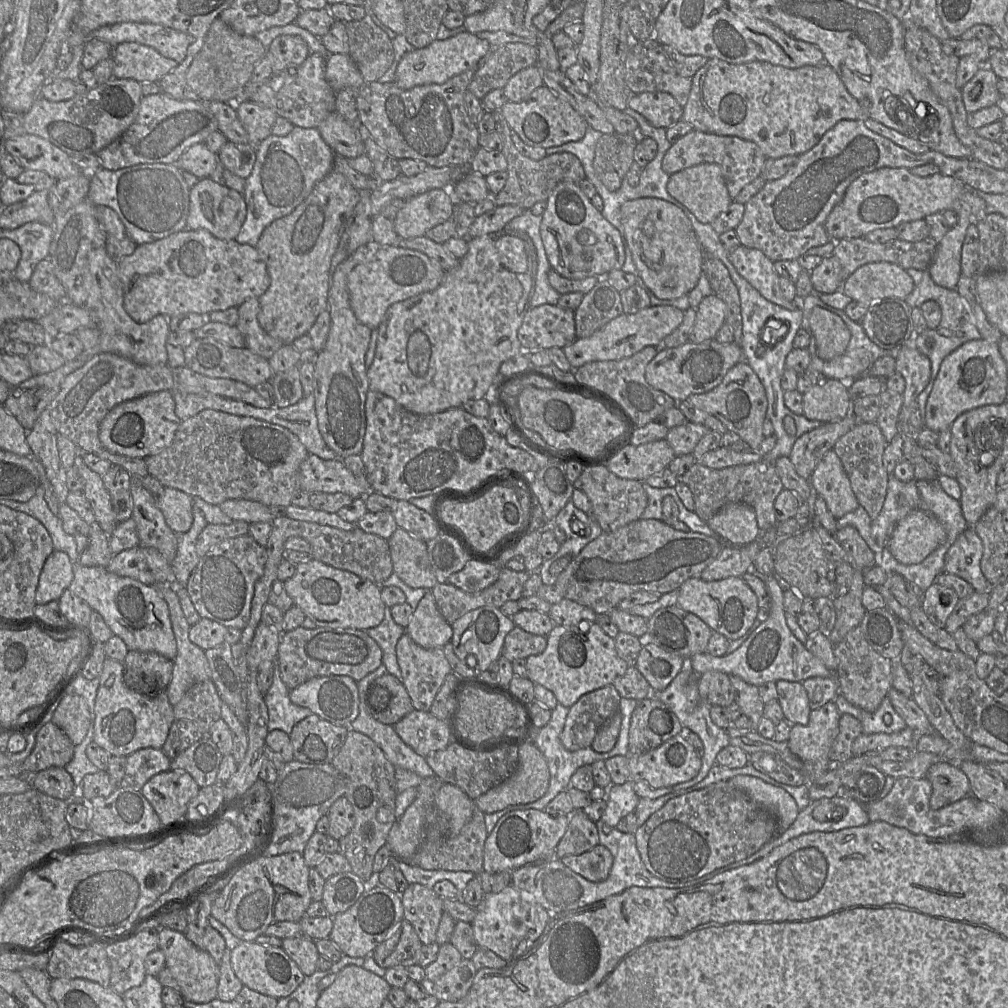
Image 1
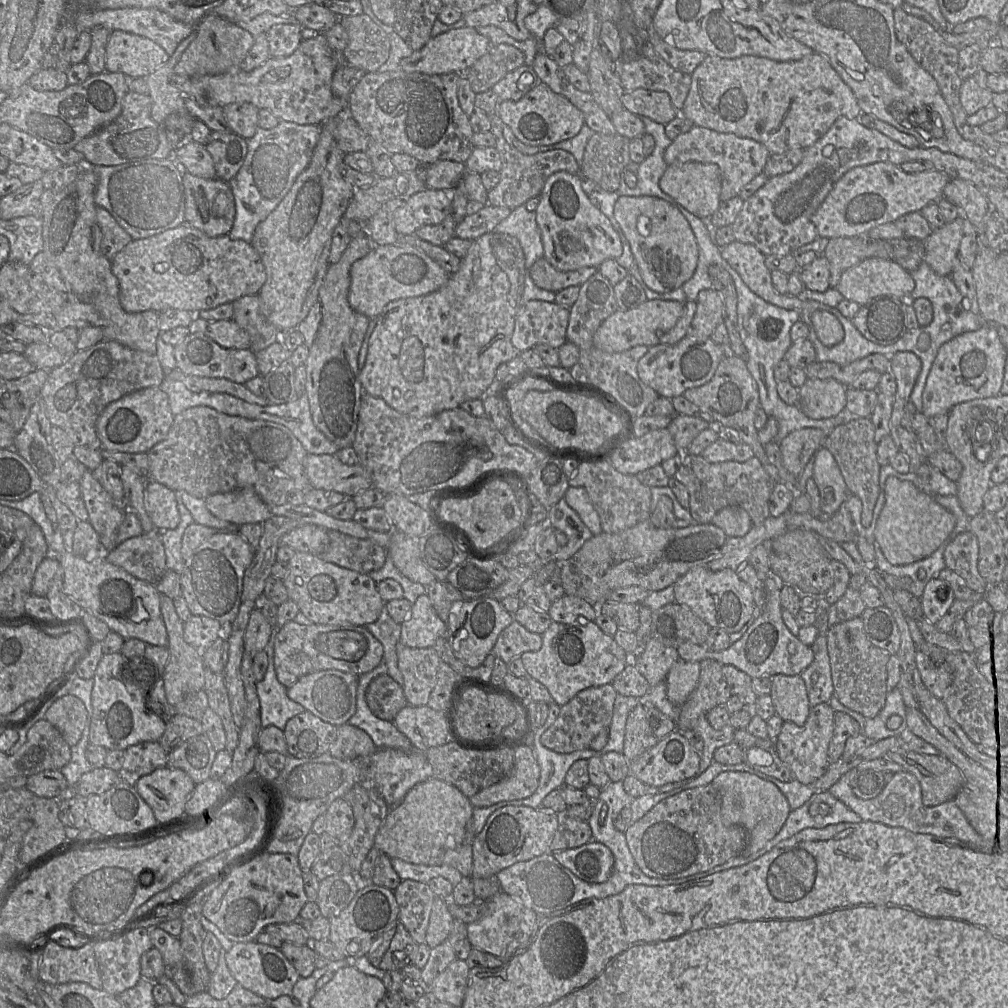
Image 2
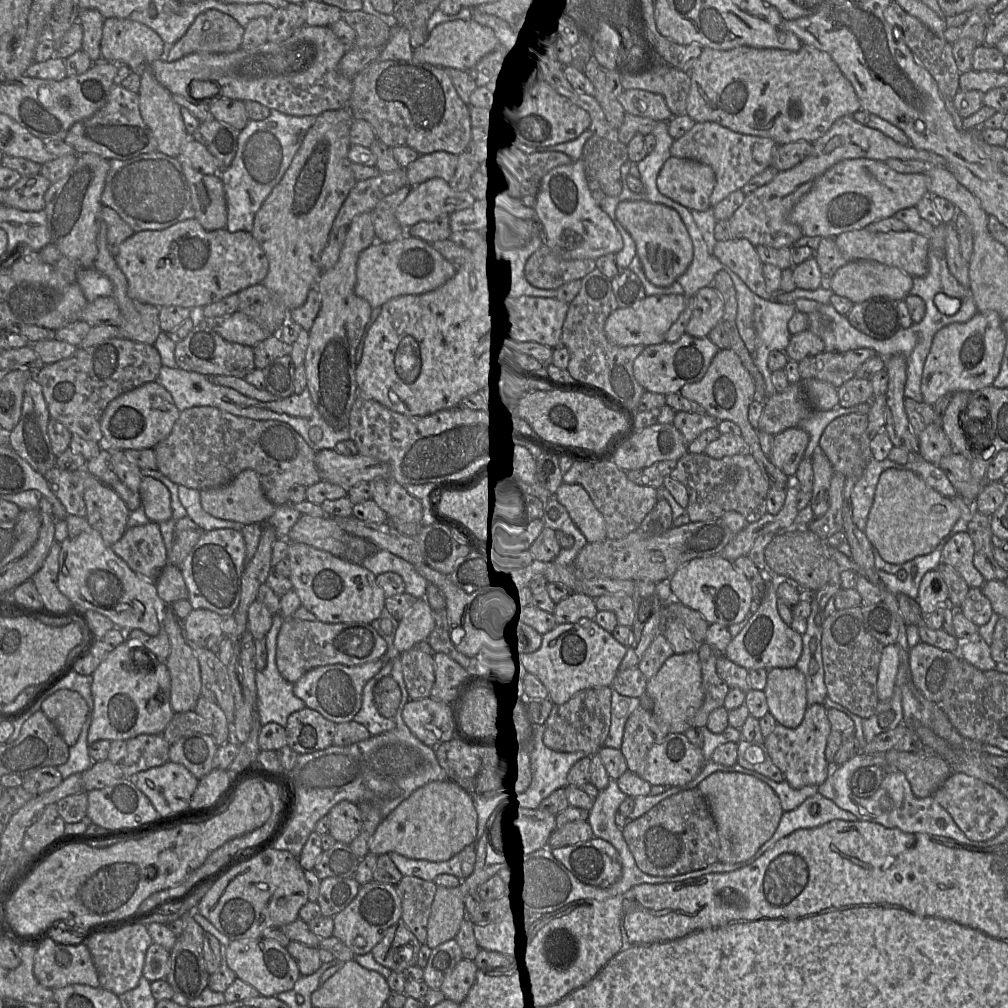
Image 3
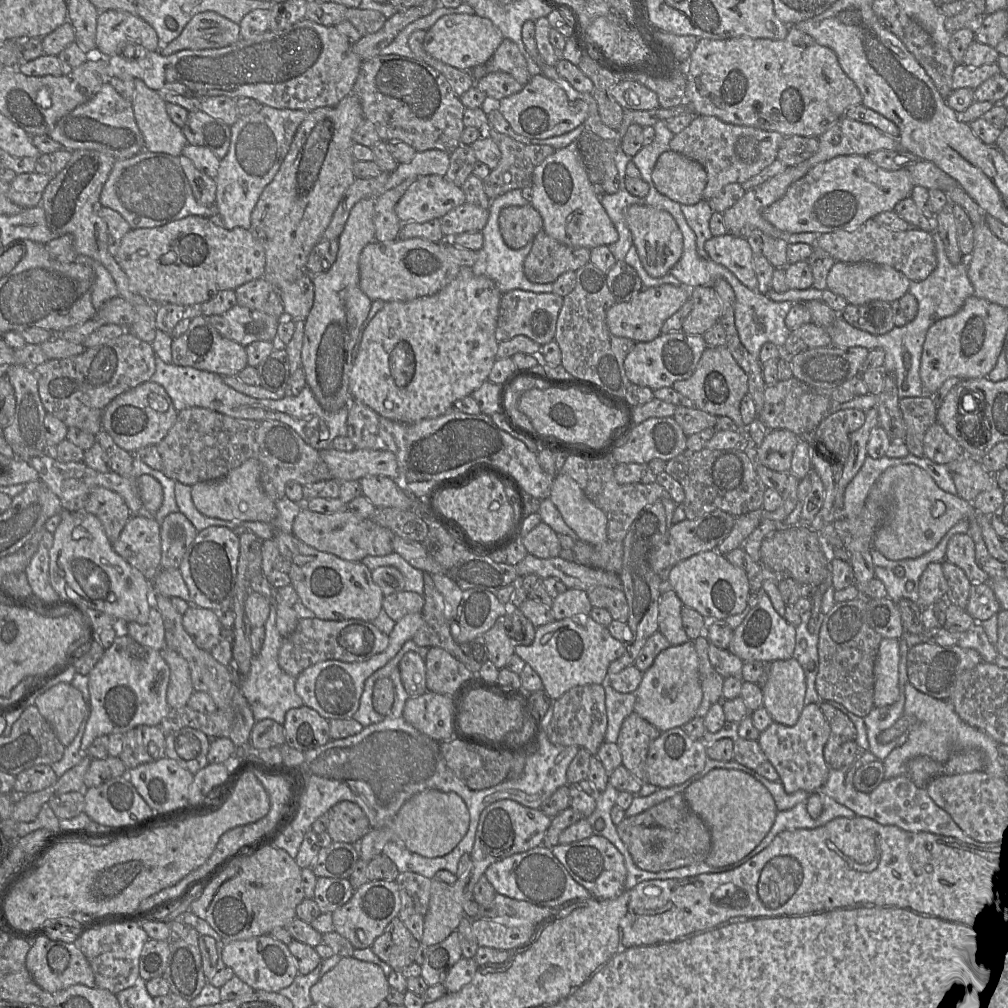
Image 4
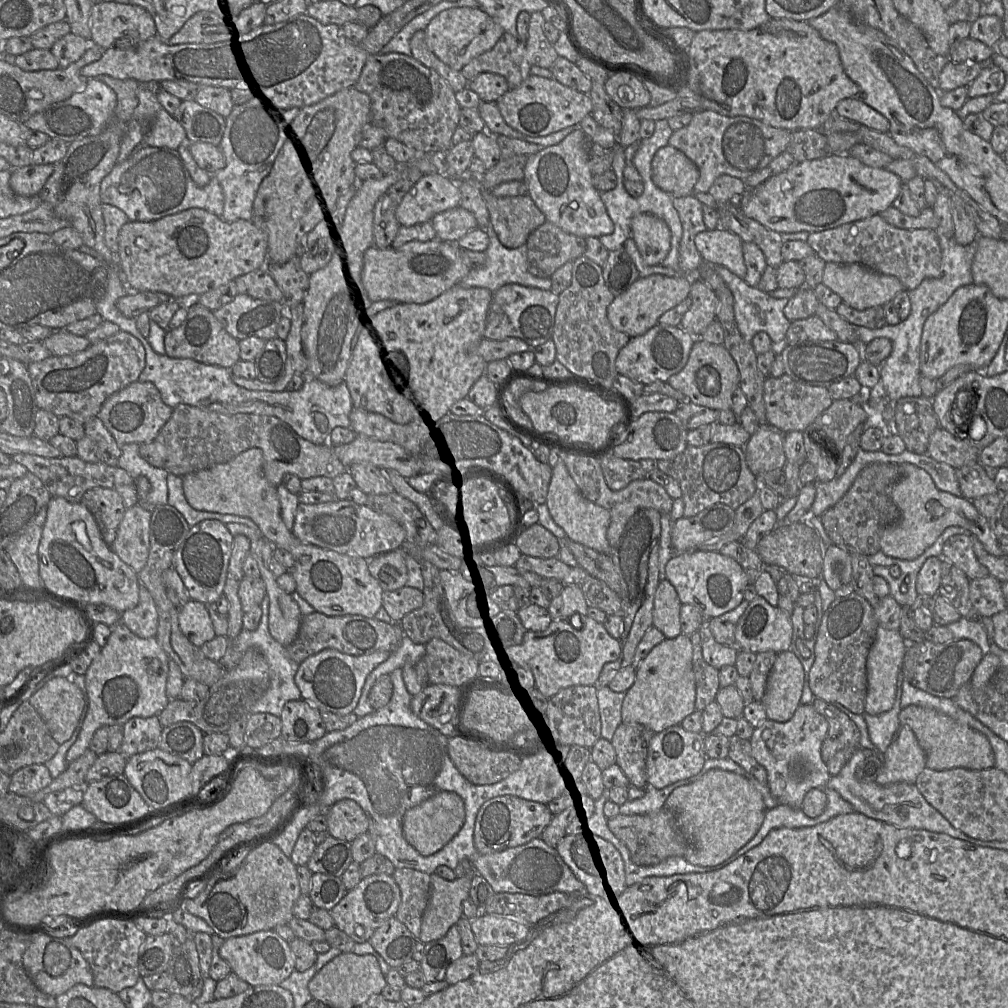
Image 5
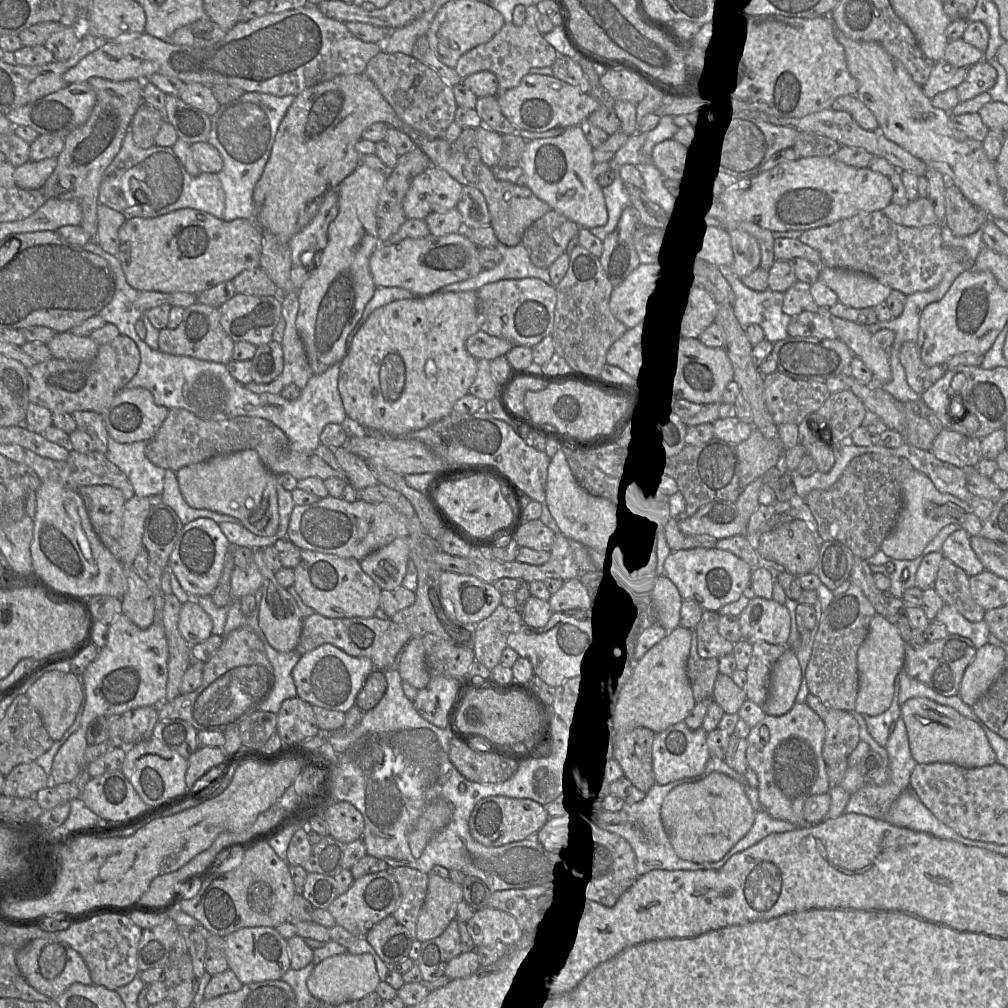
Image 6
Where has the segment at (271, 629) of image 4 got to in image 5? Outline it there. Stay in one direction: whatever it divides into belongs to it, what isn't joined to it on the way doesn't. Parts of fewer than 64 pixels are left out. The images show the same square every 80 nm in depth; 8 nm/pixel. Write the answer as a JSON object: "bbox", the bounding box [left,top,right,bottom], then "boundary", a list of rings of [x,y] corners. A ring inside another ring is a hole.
{"bbox":[217,595,302,717],"boundary":[[[267,595],[261,603],[261,620],[259,626],[254,631],[242,629],[234,639],[228,638],[228,647],[223,658],[217,662],[224,669],[232,669],[238,665],[244,653],[249,648],[255,648],[265,658],[269,666],[269,687],[264,694],[250,707],[249,713],[269,713],[277,717],[281,716],[284,705],[289,701],[302,699],[301,692],[295,683],[295,674],[299,664],[288,657],[286,647],[277,642],[269,632],[268,613],[269,613],[269,598]]]}

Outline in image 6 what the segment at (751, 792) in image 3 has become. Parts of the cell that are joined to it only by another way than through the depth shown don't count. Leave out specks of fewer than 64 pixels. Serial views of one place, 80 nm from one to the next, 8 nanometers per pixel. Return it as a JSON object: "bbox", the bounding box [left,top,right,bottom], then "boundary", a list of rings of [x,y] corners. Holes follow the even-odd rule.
{"bbox":[661,772,756,862],"boundary":[[[712,772],[693,783],[672,789],[661,806],[661,820],[675,853],[681,859],[716,862],[751,830],[756,817],[744,787],[728,775]]]}

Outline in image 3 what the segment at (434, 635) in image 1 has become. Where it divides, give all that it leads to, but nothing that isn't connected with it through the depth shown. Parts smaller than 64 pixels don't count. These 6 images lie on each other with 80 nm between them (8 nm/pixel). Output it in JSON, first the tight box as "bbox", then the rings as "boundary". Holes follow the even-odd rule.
{"bbox":[394,599,435,652],"boundary":[[[418,599],[411,610],[399,621],[394,634],[394,647],[400,652],[427,641],[435,628],[434,610],[425,599]]]}

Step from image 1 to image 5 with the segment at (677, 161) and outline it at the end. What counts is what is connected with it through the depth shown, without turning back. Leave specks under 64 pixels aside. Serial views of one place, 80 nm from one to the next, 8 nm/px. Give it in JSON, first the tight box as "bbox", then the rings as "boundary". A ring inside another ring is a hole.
{"bbox":[668,110,791,192],"boundary":[[[711,110],[693,114],[690,123],[672,132],[668,144],[682,151],[699,170],[695,192],[709,192],[715,179],[726,174],[745,180],[786,150],[791,132],[747,116],[725,116]]]}

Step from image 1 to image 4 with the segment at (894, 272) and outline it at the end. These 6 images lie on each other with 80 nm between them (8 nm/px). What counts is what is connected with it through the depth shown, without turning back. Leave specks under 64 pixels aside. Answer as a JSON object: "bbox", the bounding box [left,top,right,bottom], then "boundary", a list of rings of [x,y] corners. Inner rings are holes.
{"bbox":[827,261,911,305],"boundary":[[[836,261],[827,275],[827,288],[846,299],[849,304],[862,305],[874,300],[892,303],[904,296],[911,281],[900,271],[888,265],[867,261],[847,263]]]}

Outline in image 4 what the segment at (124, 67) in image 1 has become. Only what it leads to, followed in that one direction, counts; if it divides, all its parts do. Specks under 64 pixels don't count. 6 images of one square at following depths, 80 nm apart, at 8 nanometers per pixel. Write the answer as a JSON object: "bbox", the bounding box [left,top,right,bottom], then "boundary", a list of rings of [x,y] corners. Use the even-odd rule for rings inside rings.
{"bbox":[95,10,160,59],"boundary":[[[121,10],[99,11],[95,43],[98,54],[106,59],[114,55],[122,55],[122,49],[128,43],[141,45],[147,51],[160,51],[158,36],[153,27],[141,17]]]}

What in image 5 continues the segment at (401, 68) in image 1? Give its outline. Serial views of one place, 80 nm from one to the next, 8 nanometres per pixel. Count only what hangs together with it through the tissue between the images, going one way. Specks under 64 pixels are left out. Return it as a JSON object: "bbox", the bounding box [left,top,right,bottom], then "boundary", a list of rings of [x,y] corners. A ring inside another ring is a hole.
{"bbox":[424,7,503,69],"boundary":[[[454,7],[436,15],[424,30],[428,48],[446,65],[461,69],[473,58],[492,49],[503,35],[503,28],[480,7]]]}

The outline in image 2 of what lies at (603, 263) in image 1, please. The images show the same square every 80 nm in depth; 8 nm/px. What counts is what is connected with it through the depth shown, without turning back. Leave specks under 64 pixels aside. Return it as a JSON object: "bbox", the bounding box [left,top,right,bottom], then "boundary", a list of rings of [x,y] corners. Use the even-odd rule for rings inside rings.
{"bbox":[536,171,623,271],"boundary":[[[565,171],[552,174],[546,181],[536,219],[546,260],[560,271],[574,271],[584,267],[599,267],[608,259],[617,260],[623,253],[619,234],[608,217],[594,206],[582,188],[582,177]]]}

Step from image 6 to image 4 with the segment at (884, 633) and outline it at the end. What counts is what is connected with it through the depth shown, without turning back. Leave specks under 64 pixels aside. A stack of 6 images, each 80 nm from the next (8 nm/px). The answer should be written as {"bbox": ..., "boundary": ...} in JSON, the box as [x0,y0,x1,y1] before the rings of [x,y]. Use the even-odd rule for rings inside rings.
{"bbox":[874,638,899,707],"boundary":[[[882,638],[874,665],[874,707],[887,707],[898,700],[899,663],[899,640]]]}

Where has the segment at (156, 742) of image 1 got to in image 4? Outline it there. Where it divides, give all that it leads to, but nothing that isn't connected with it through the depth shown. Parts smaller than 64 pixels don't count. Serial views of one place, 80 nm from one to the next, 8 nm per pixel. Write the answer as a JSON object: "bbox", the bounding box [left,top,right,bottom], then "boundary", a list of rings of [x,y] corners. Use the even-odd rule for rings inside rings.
{"bbox":[81,628,171,753],"boundary":[[[119,628],[112,645],[104,651],[88,674],[91,712],[81,740],[81,751],[86,753],[93,740],[102,735],[125,734],[139,725],[158,726],[171,709],[166,698],[169,677],[170,669],[160,651],[138,643]]]}

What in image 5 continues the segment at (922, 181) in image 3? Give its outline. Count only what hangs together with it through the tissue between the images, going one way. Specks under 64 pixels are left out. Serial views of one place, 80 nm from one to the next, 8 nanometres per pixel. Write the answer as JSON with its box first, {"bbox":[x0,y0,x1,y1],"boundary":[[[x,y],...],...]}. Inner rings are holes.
{"bbox":[738,154,903,233],"boundary":[[[829,154],[813,160],[795,162],[788,170],[748,189],[738,198],[738,205],[747,217],[779,233],[820,232],[879,214],[893,205],[902,184],[903,181],[898,175],[885,168],[867,166],[848,154]]]}

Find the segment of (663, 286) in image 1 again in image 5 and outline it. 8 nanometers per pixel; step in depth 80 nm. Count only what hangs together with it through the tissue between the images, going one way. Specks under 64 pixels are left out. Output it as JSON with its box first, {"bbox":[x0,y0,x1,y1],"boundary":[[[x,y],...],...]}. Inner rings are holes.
{"bbox":[631,213,671,266],"boundary":[[[640,213],[632,219],[631,237],[649,266],[661,265],[671,248],[671,231],[667,223],[652,214]]]}

